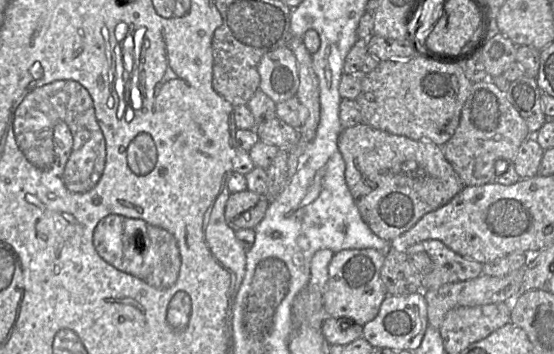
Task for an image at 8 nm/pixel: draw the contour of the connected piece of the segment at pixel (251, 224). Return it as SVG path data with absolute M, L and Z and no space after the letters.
M249 190L230 193L224 209L227 225L233 230L253 229L263 219L271 198Z

